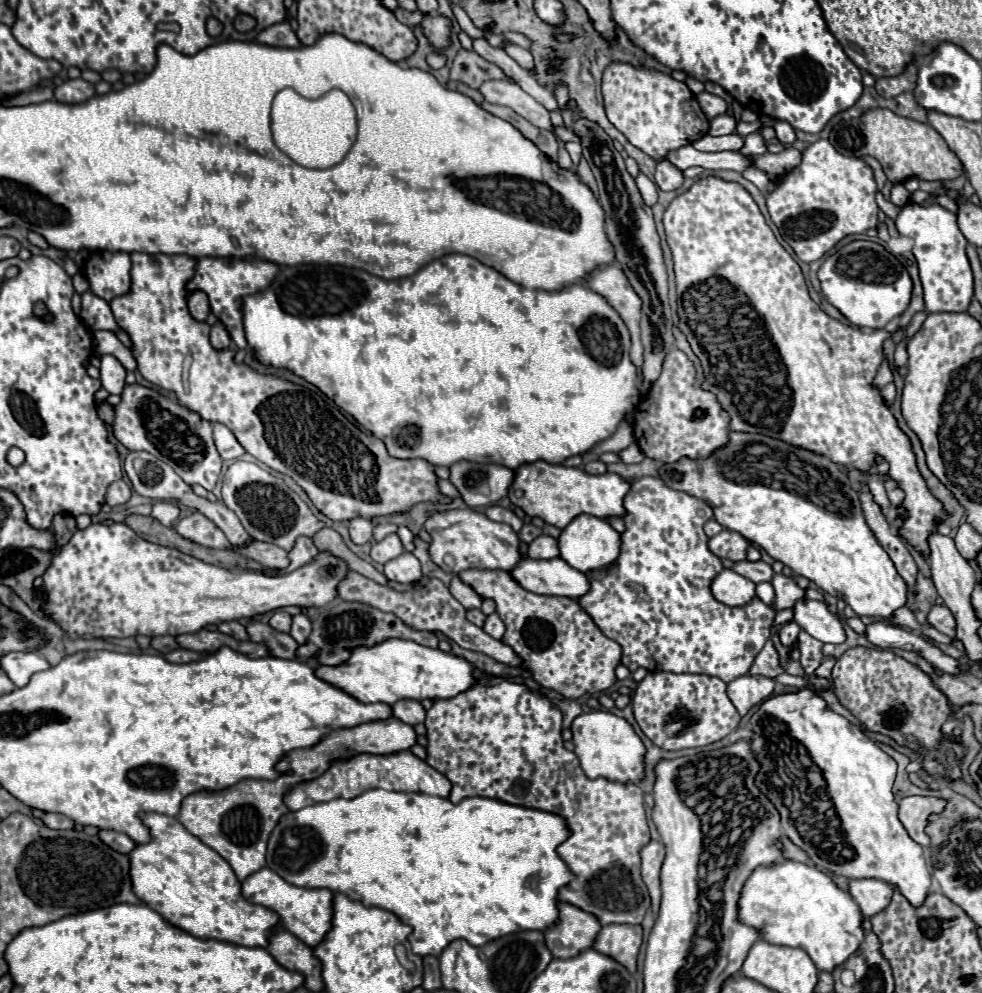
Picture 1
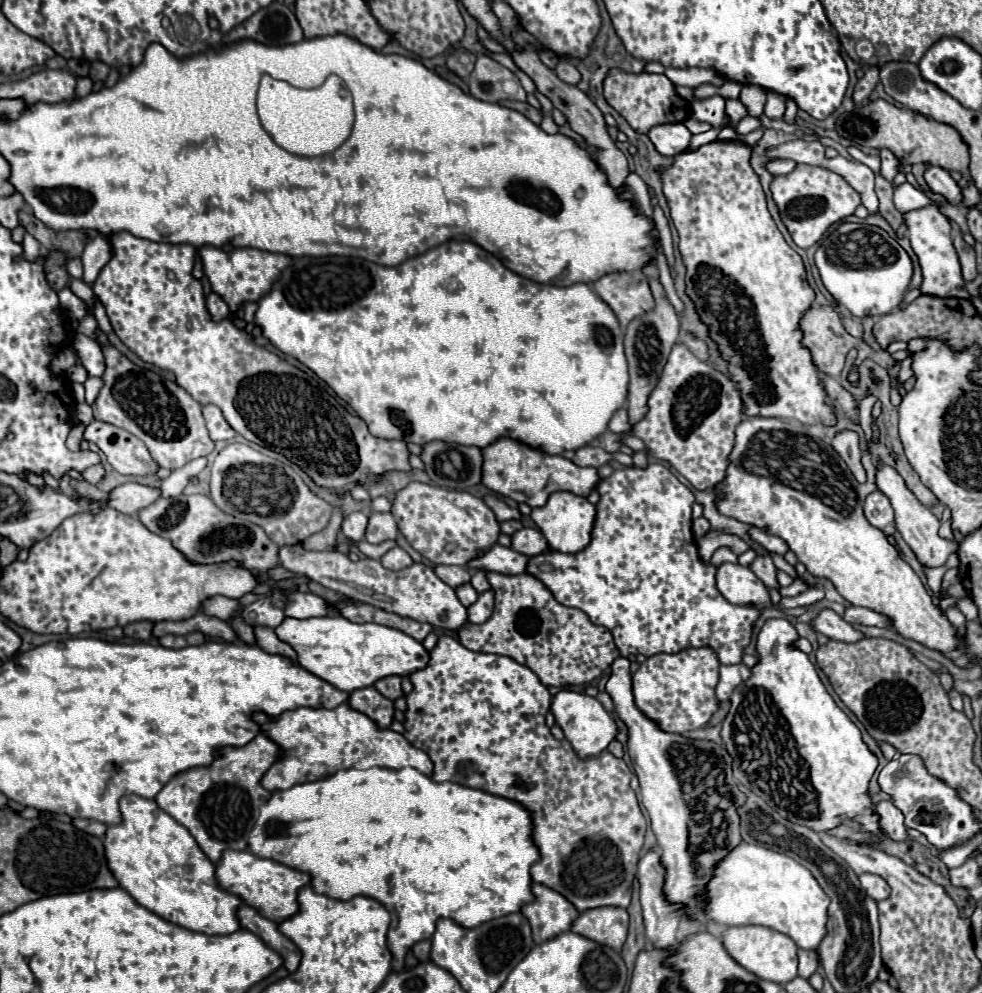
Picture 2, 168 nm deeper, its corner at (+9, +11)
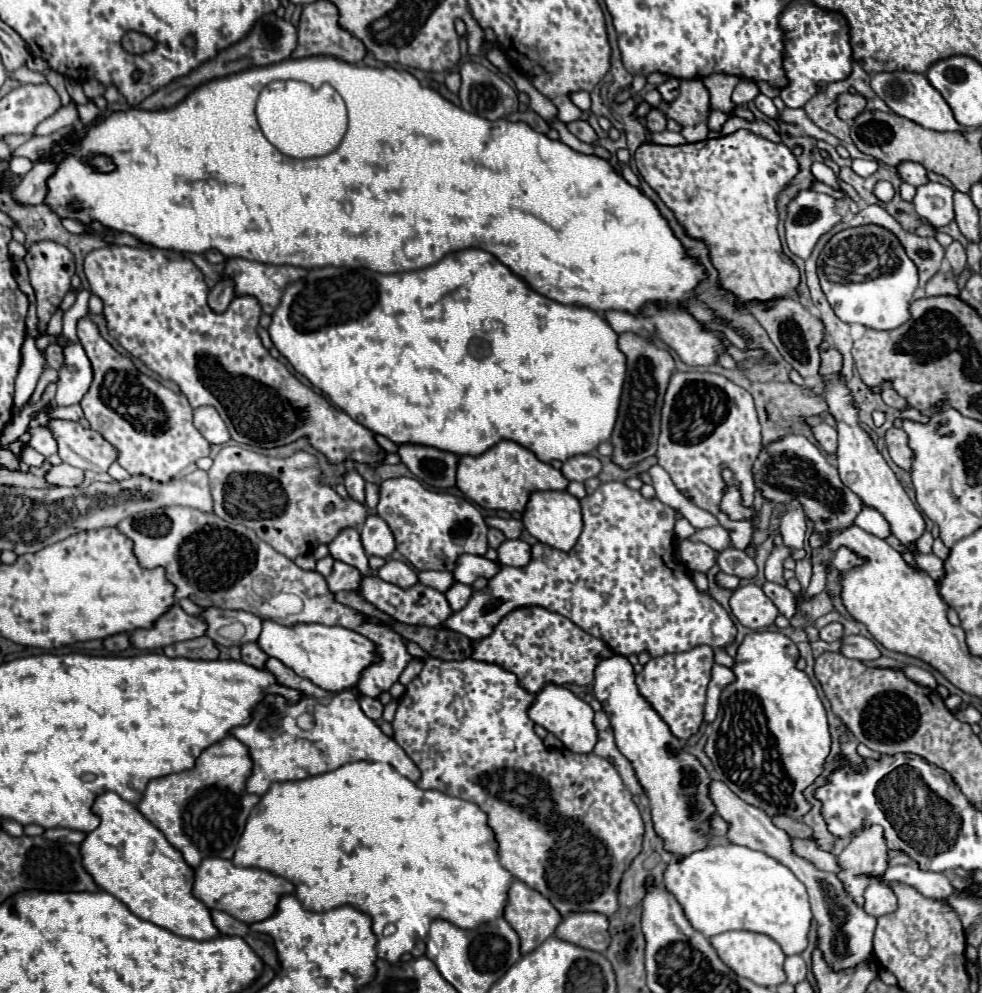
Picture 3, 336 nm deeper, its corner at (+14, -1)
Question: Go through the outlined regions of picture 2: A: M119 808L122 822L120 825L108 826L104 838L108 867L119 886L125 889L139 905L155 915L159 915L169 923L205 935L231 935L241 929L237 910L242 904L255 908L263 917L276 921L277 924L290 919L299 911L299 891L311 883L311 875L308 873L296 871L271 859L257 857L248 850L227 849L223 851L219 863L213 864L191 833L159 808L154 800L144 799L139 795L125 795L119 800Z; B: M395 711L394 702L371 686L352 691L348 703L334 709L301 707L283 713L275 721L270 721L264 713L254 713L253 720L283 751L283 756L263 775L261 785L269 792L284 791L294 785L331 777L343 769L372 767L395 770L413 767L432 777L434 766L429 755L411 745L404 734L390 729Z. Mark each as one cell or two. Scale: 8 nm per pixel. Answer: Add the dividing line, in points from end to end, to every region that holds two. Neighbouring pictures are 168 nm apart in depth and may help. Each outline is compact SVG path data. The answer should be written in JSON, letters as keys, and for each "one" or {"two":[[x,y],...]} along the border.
{"A":{"two":[[216,864],[215,876],[218,884],[228,892],[236,894],[244,903]]},"B":{"two":[[348,703],[355,710],[366,714],[381,728],[389,728]]}}

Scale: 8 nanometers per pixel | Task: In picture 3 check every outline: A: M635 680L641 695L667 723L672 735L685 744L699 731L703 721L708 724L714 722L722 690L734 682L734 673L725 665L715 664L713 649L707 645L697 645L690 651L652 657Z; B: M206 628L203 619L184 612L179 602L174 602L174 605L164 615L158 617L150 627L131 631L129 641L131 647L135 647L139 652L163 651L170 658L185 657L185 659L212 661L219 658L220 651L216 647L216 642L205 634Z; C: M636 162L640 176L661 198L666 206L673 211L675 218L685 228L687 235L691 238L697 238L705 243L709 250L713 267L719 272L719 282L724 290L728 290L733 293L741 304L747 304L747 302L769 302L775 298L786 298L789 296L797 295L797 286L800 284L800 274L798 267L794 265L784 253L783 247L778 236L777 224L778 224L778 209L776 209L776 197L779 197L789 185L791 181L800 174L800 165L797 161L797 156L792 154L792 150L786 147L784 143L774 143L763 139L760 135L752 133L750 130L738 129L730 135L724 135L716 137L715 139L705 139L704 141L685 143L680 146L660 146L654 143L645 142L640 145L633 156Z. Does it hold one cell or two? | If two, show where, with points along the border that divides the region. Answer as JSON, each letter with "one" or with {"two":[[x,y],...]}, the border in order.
{"A":{"two":[[715,664],[710,669],[709,681],[705,691],[703,720]]},"B":{"two":[[205,634],[167,644],[162,650]]},"C":"one"}

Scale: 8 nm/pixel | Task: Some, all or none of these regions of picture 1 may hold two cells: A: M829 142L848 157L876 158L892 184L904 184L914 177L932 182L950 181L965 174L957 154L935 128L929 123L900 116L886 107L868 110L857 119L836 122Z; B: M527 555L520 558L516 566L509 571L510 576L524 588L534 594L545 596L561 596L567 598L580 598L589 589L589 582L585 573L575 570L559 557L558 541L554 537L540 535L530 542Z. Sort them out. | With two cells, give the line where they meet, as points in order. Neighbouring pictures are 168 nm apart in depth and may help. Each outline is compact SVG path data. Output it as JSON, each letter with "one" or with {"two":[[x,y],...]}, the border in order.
{"A":"one","B":{"two":[[526,555],[534,559],[559,557]]}}

